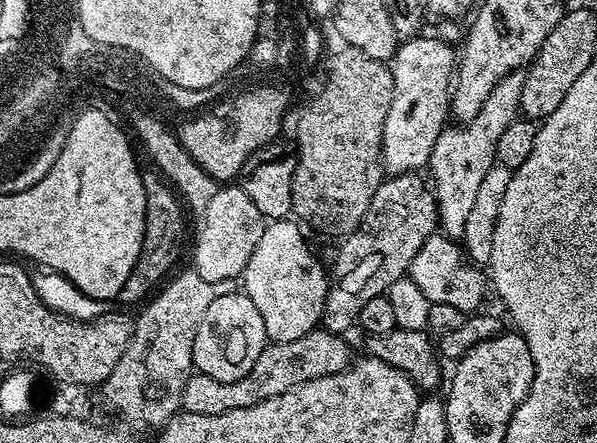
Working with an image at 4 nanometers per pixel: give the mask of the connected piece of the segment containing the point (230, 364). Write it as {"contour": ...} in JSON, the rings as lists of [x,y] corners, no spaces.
{"contour":[[[236,289],[224,297],[216,297],[208,305],[192,345],[194,371],[199,375],[216,377],[216,381],[240,381],[256,365],[256,357],[267,345],[264,320],[260,318],[260,309],[241,290]]]}

